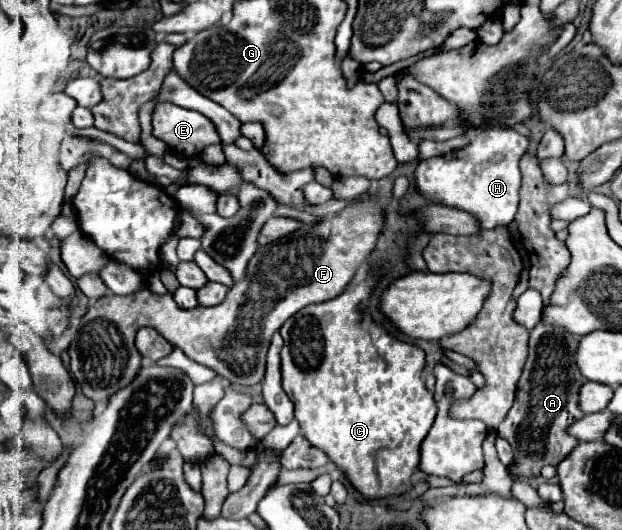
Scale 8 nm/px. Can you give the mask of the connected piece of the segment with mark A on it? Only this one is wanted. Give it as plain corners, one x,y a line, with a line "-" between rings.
543,322
531,330
529,354
517,384
515,402
509,410
509,416
505,416
505,422
501,422
497,428
497,434
515,448
517,464
509,468
515,478
539,476
543,466
557,466
579,444
577,438
567,432
567,428
577,422
577,418
585,416
577,406
577,388
587,382
575,364
577,342
579,336
565,334
563,330
545,326

